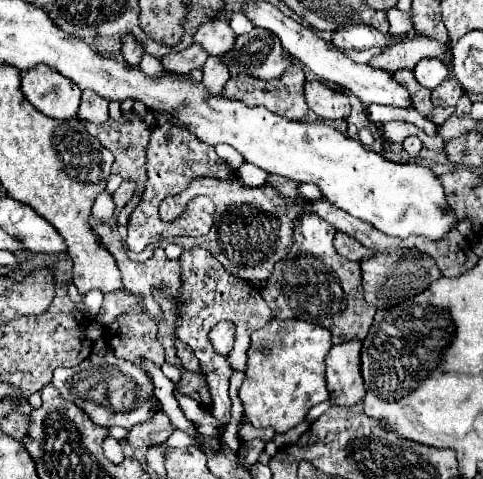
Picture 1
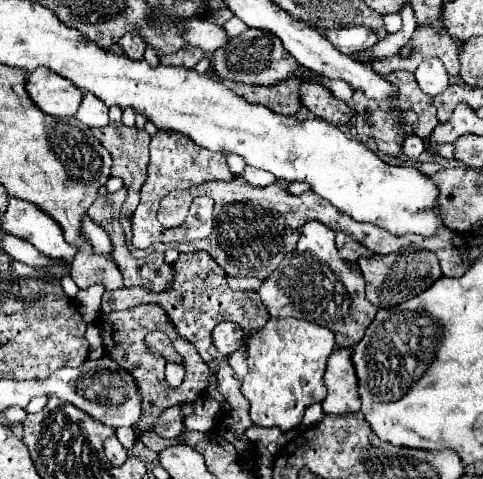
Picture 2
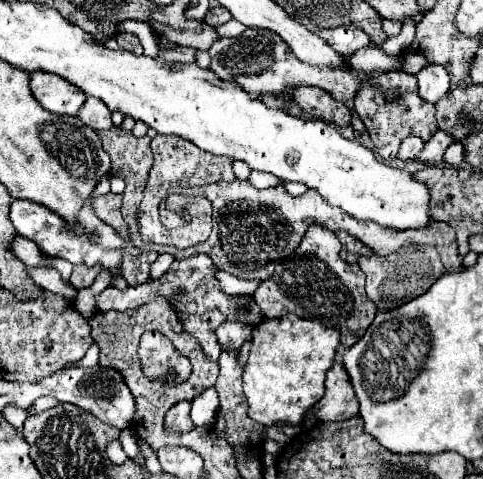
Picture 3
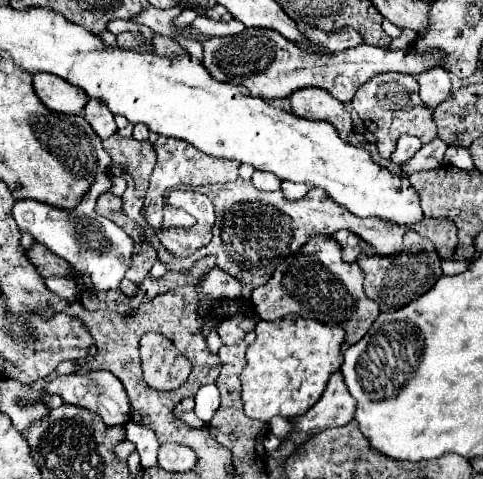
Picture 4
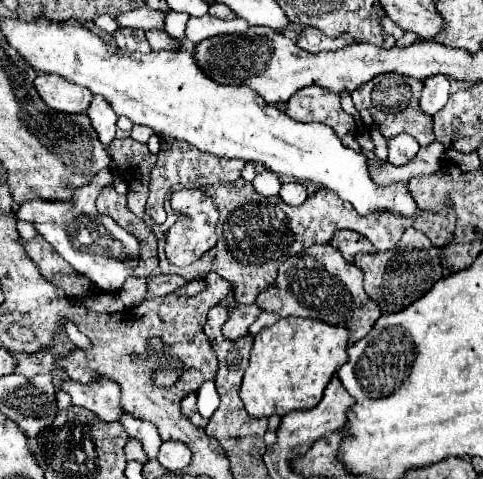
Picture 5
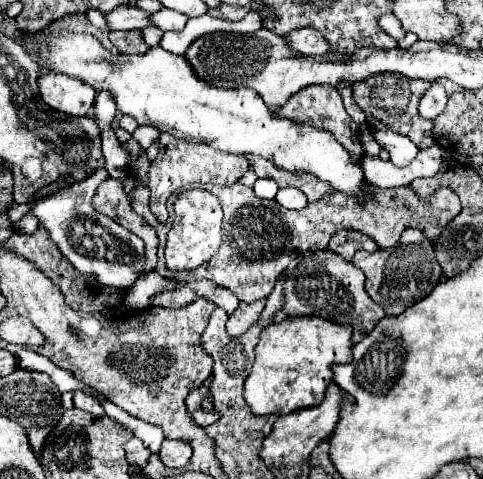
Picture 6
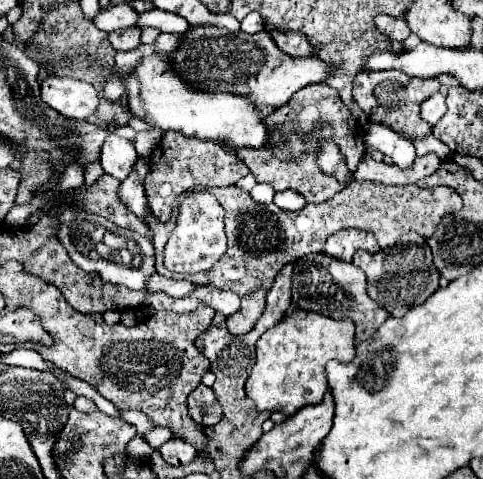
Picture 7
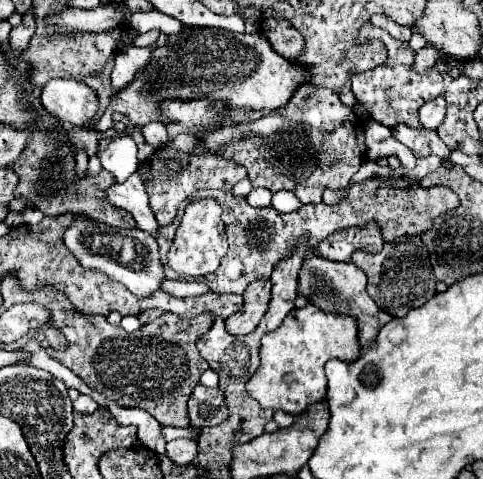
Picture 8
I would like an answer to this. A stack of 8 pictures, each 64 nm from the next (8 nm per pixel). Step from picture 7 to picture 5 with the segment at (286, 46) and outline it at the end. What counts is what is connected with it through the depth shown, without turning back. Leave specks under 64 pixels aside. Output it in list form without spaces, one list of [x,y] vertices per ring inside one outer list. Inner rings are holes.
[[[306,26],[300,36],[298,36],[298,48],[310,52],[310,54],[318,54],[318,52],[324,52],[324,50],[340,50],[344,46],[350,46],[354,40],[346,34],[346,36],[340,36],[340,38],[328,38],[324,36],[320,30],[312,28],[312,26]]]

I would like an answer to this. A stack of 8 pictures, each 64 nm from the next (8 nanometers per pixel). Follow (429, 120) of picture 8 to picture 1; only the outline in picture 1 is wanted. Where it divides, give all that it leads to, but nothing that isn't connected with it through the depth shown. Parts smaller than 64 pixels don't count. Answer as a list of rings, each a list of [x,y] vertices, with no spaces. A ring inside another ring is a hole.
[[[424,58],[414,68],[414,74],[424,88],[436,90],[448,78],[448,68],[438,58]]]

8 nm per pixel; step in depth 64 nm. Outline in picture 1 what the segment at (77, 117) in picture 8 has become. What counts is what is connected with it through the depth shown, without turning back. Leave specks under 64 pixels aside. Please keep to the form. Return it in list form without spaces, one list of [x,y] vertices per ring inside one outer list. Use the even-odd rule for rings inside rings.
[[[38,64],[22,74],[22,92],[26,100],[50,118],[74,118],[82,90],[56,70]]]

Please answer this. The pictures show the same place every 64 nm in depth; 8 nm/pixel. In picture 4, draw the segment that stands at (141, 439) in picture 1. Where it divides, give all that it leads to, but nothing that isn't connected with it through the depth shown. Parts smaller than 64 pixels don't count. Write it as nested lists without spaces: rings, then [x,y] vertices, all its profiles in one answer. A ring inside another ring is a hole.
[[[184,398],[184,400],[176,406],[174,414],[176,414],[176,418],[184,420],[184,422],[186,422],[188,426],[192,426],[192,428],[202,428],[202,426],[204,426],[204,422],[194,414],[194,398]]]

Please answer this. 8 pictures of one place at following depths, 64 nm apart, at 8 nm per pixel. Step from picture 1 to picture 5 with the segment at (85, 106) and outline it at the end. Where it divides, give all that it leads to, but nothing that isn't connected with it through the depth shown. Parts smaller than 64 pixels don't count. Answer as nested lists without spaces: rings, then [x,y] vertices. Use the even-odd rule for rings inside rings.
[[[94,96],[92,104],[88,108],[88,116],[92,120],[92,126],[94,126],[100,142],[108,150],[110,144],[112,144],[112,140],[114,140],[118,116],[112,112],[112,108],[108,108],[108,102],[102,96]]]

